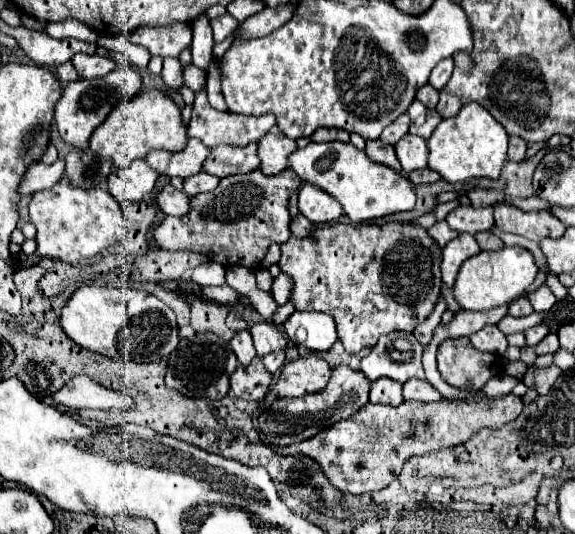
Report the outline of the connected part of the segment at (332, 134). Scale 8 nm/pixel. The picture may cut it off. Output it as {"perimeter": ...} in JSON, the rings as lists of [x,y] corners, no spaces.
{"perimeter":[[[320,127],[320,129],[316,129],[316,131],[310,135],[310,139],[316,141],[316,143],[322,143],[322,141],[336,141],[336,139],[340,139],[340,131],[338,131],[338,129]]]}

